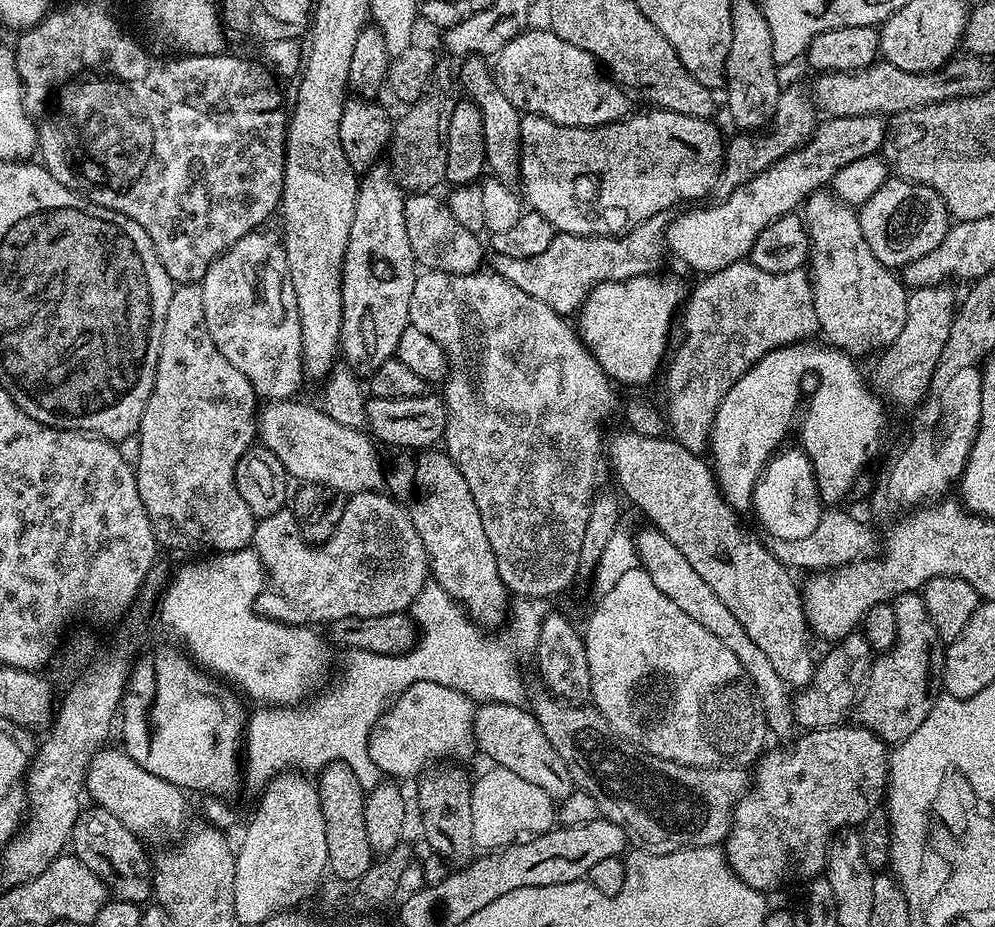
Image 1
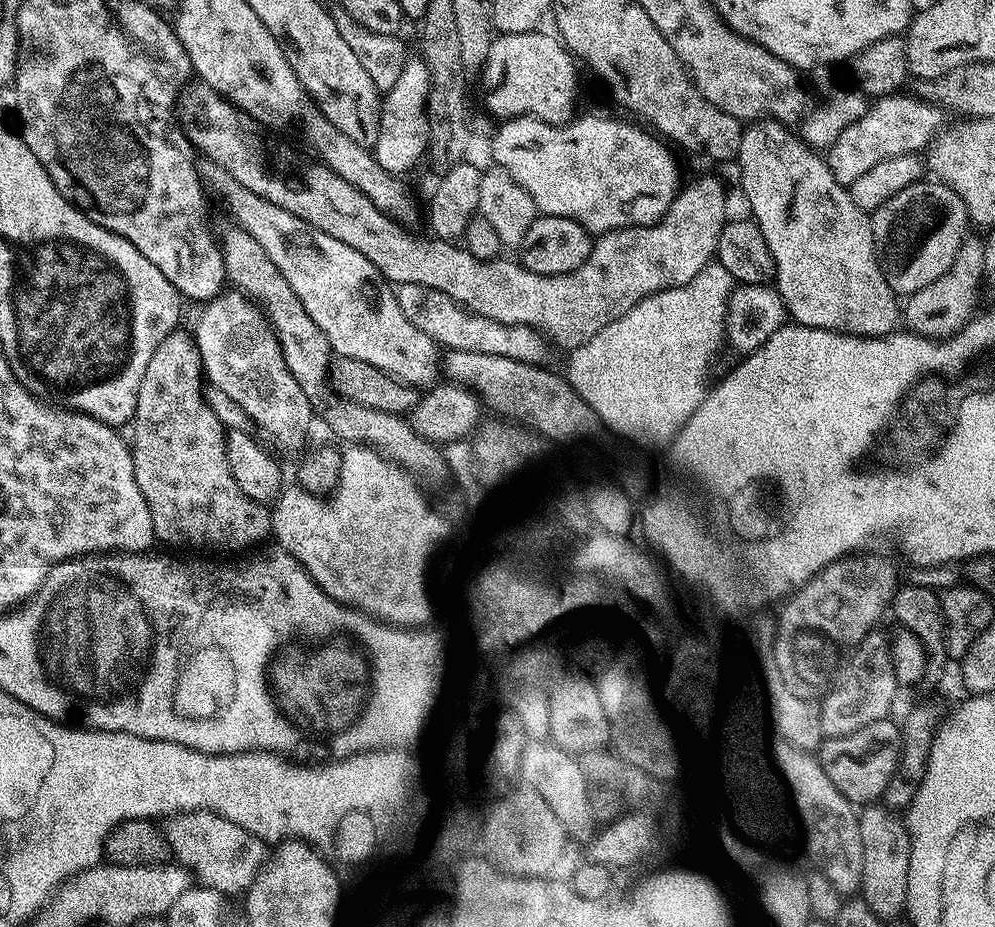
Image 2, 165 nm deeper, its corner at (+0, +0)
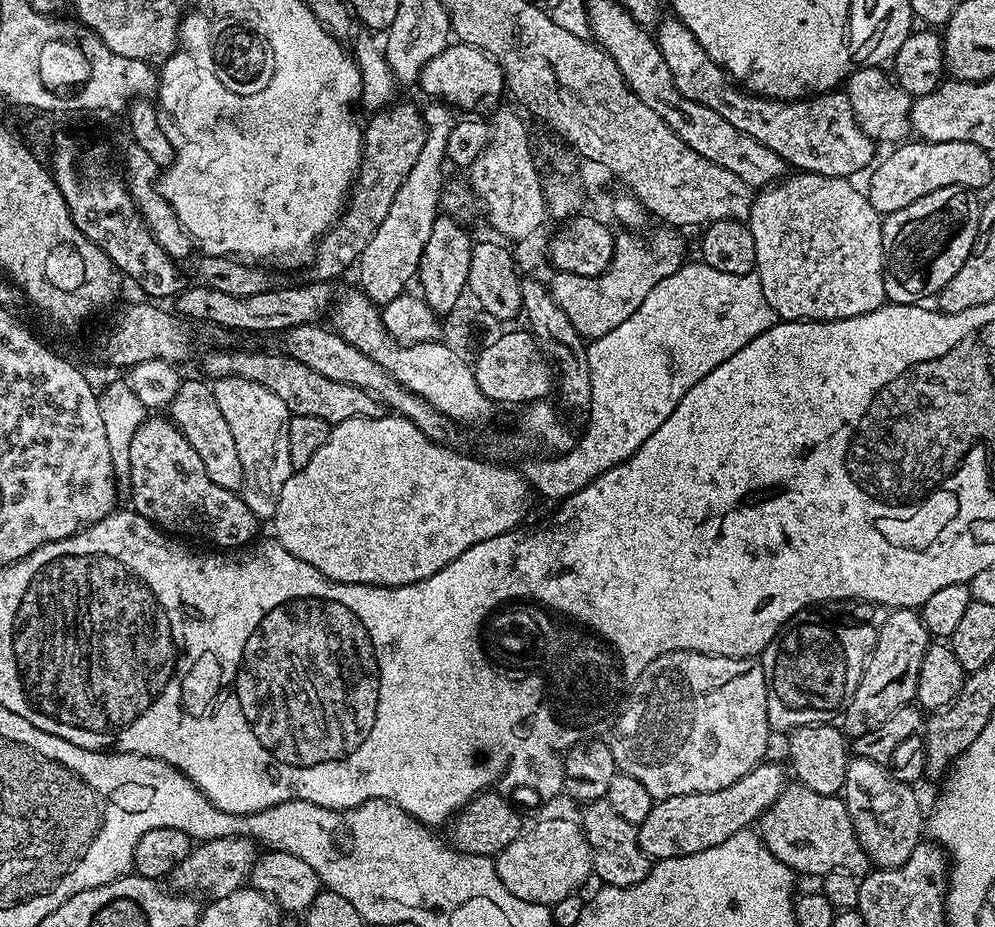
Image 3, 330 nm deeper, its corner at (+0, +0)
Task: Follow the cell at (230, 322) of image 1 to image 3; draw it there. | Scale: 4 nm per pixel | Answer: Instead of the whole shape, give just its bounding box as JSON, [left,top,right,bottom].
[212,376,294,522]

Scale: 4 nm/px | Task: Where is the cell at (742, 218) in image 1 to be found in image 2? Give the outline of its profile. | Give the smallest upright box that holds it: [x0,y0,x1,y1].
[826,94,945,186]

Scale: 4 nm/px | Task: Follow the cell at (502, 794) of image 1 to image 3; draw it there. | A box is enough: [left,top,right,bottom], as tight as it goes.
[494,820,593,906]

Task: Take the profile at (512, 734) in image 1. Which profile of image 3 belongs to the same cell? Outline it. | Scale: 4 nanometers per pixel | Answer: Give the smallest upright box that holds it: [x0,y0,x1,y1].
[582,798,650,888]

